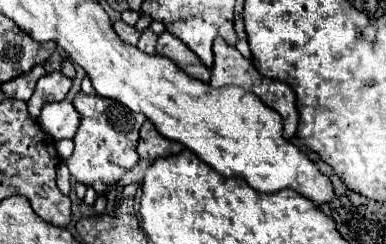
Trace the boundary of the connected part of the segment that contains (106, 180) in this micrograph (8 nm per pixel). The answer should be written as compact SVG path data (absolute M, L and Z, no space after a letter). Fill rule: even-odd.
M79 92L73 98L73 106L79 112L81 122L79 122L77 134L73 136L75 150L67 158L65 164L77 182L93 186L97 194L107 192L107 198L109 198L107 214L113 214L115 184L125 174L125 170L135 166L139 160L135 146L137 146L139 130L141 130L141 124L145 122L145 116L131 112L123 104L119 104L117 100L107 100L107 98L97 96L97 94L89 96L83 92Z

